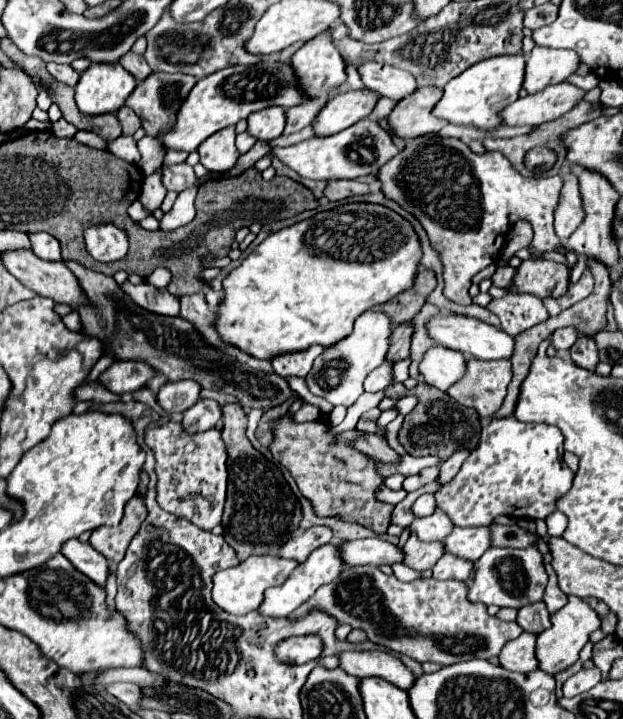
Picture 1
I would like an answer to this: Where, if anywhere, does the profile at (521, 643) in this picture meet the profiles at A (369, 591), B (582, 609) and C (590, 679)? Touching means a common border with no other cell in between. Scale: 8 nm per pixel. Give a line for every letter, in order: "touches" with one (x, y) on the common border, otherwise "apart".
A: touches (508, 641)
B: touches (535, 652)
C: apart

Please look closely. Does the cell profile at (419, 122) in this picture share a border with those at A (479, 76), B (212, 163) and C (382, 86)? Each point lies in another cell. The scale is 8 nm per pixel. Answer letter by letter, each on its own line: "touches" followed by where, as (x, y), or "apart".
A: touches (435, 105)
B: apart
C: touches (408, 95)

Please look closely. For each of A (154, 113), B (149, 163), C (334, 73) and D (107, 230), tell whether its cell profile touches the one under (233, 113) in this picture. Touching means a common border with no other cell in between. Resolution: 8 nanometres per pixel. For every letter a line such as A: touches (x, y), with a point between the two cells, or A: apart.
A: touches (178, 109)
B: touches (160, 144)
C: touches (296, 85)
D: apart

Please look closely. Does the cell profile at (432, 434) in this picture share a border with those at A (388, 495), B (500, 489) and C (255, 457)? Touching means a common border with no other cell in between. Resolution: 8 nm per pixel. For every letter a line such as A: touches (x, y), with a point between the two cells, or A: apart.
A: apart
B: touches (479, 438)
C: apart

